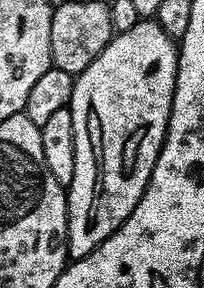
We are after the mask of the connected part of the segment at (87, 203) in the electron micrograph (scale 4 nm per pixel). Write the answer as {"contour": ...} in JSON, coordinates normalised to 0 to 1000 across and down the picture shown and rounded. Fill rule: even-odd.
{"contour":[[[706,63],[672,94],[564,115],[559,146],[529,156],[485,208],[368,267],[343,365],[363,424],[363,604],[324,642],[333,885],[353,903],[441,882],[505,833],[539,826],[539,813],[574,806],[725,656],[725,622],[824,458],[877,212],[868,142],[760,66]]]}

